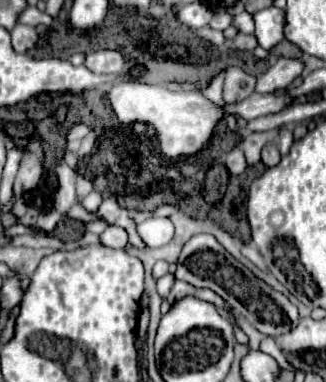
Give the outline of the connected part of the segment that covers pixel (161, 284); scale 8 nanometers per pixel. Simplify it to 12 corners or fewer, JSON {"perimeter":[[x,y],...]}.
{"perimeter":[[173,273],[157,279],[157,293],[167,299],[173,281]]}

